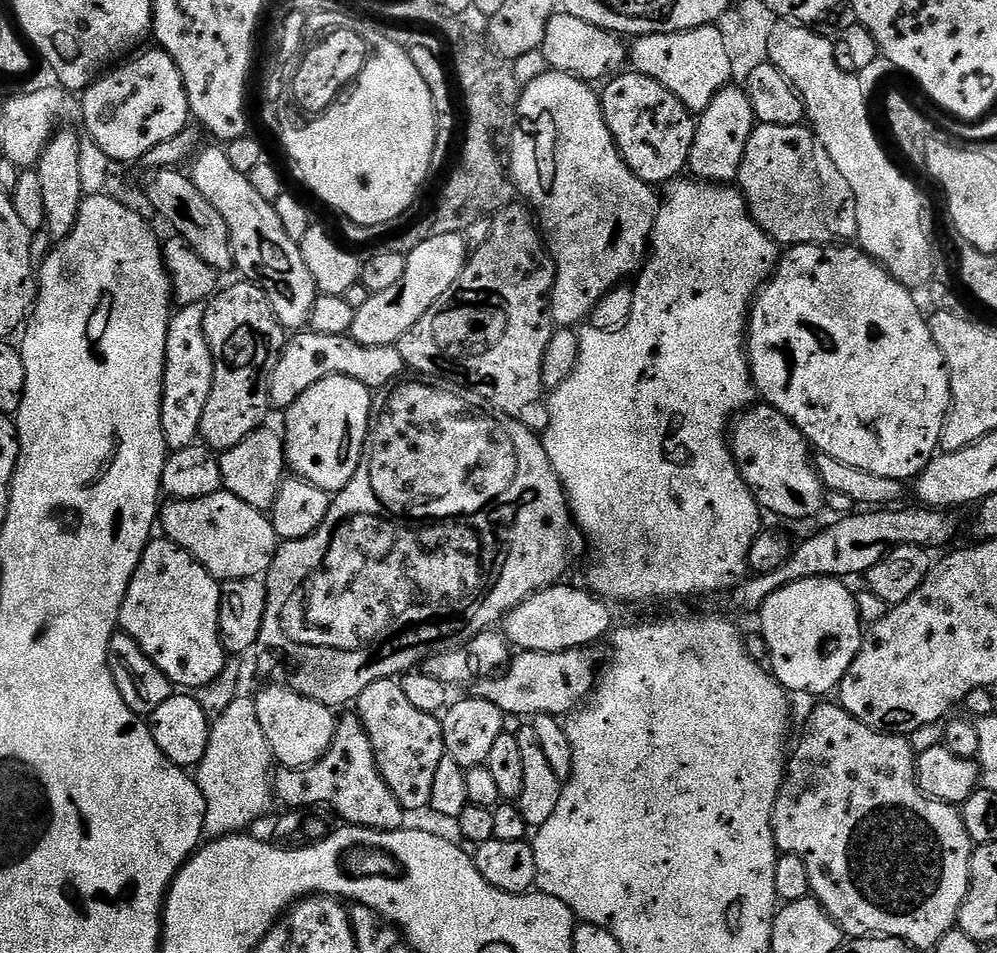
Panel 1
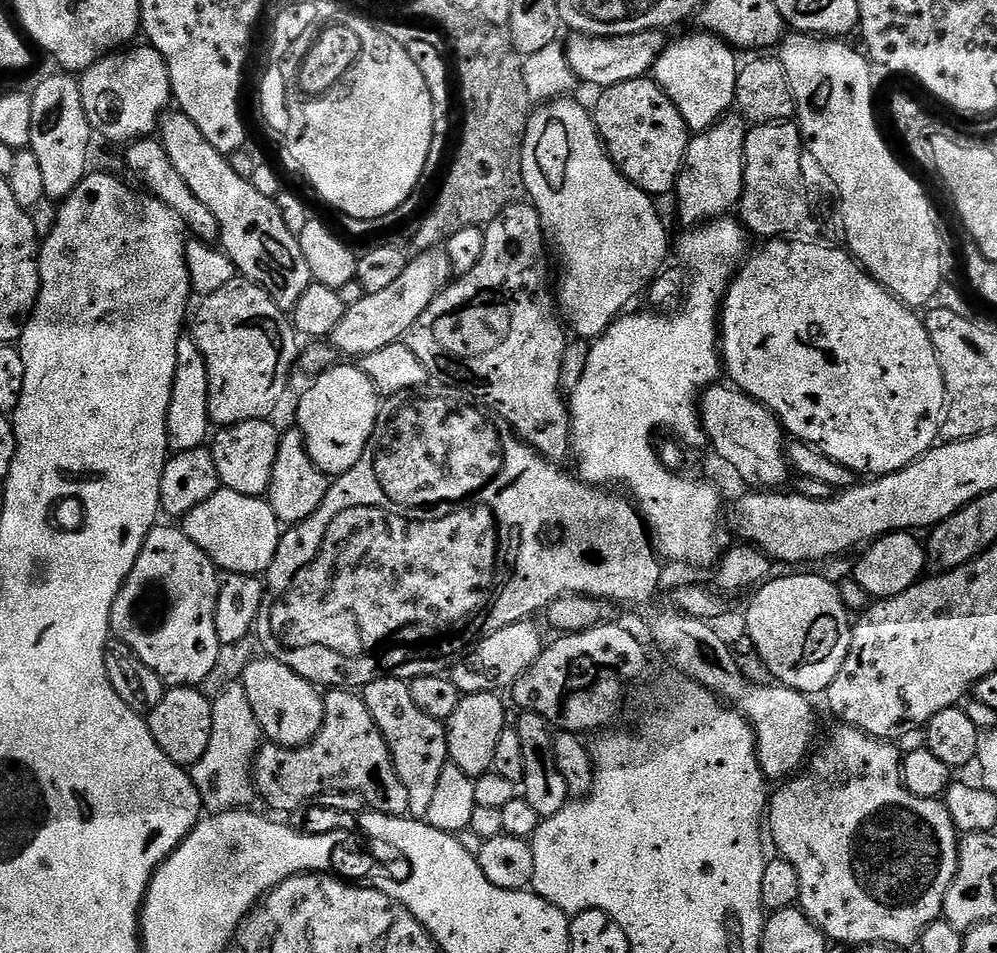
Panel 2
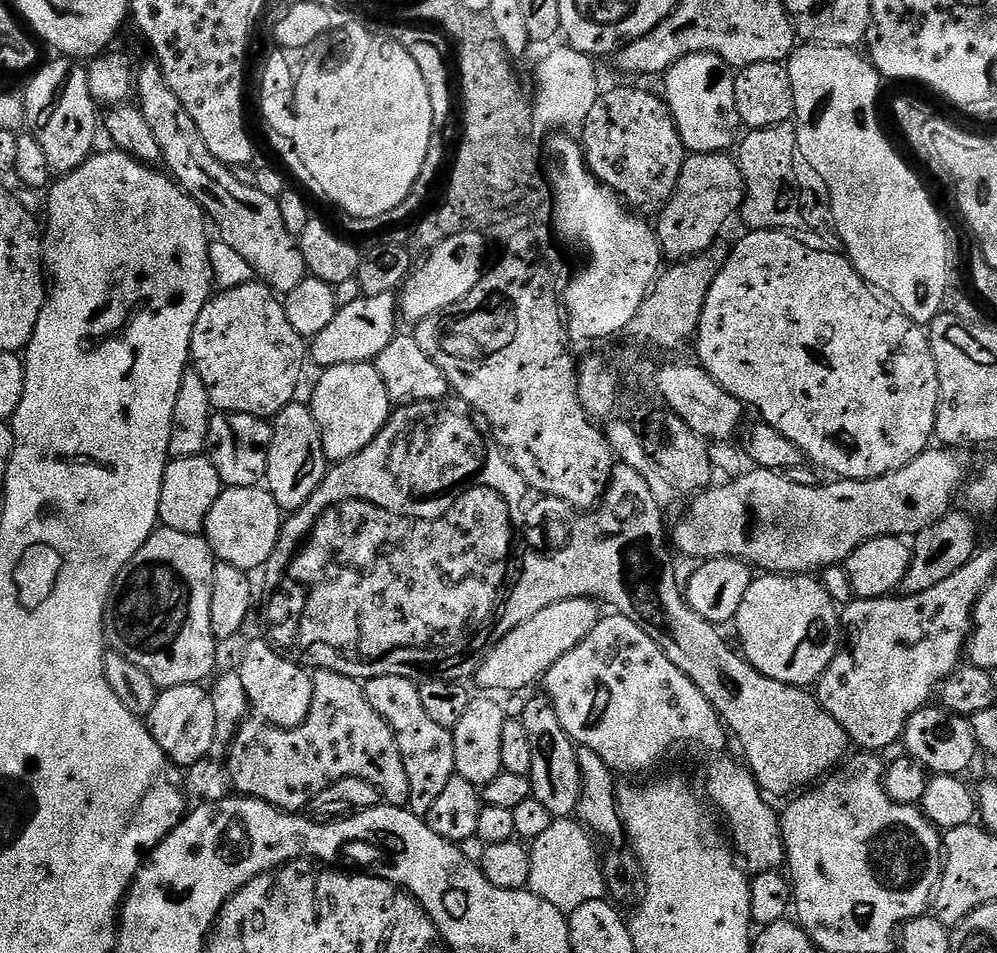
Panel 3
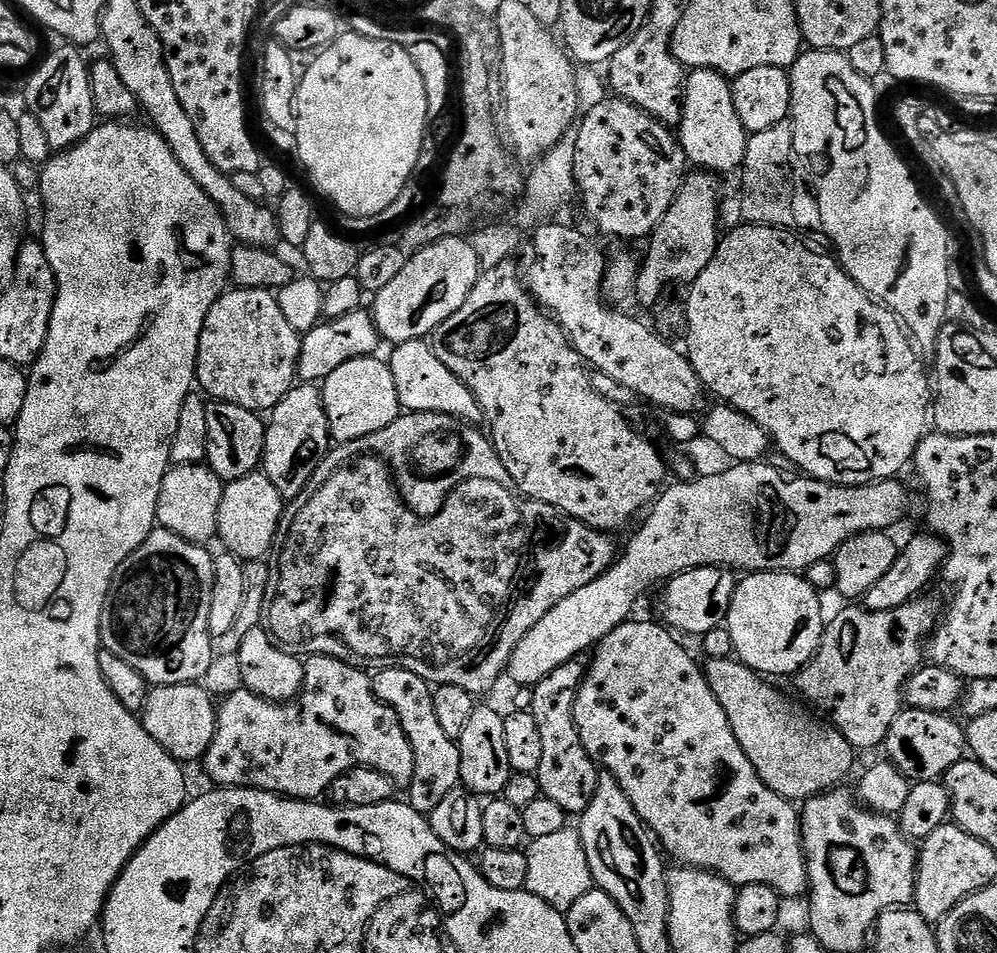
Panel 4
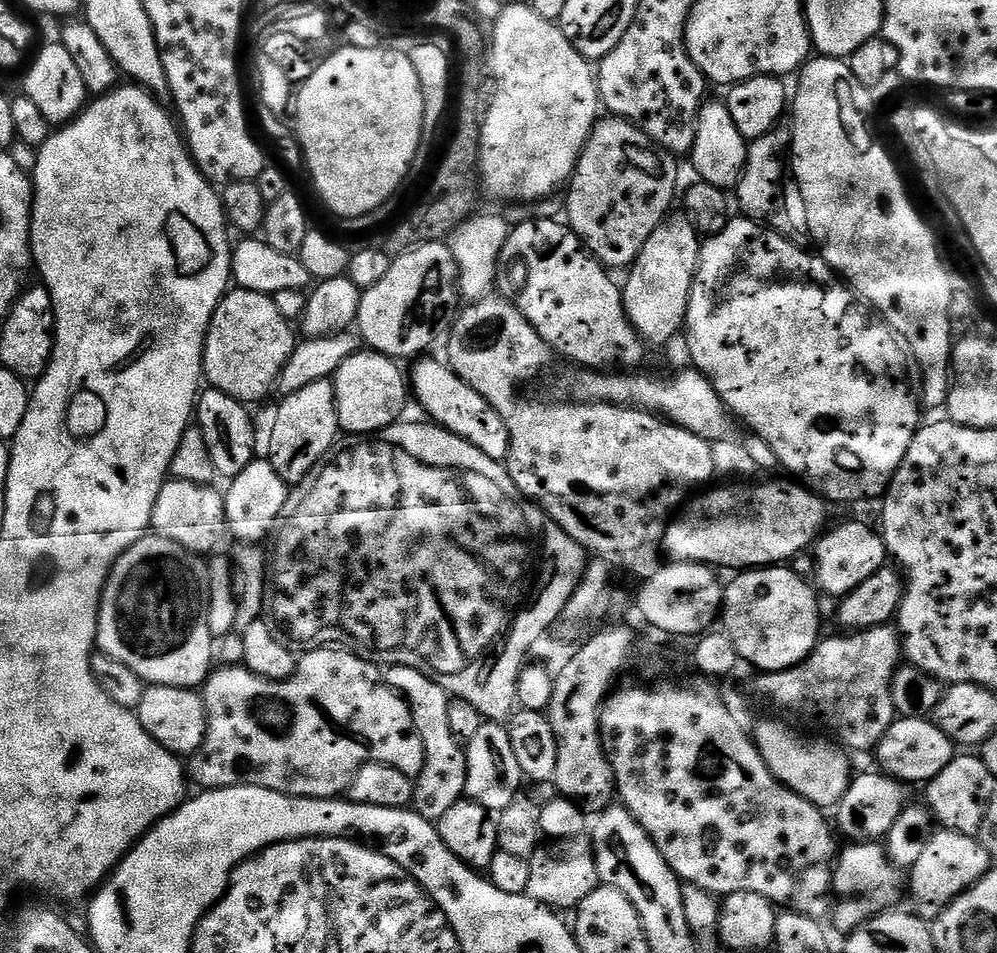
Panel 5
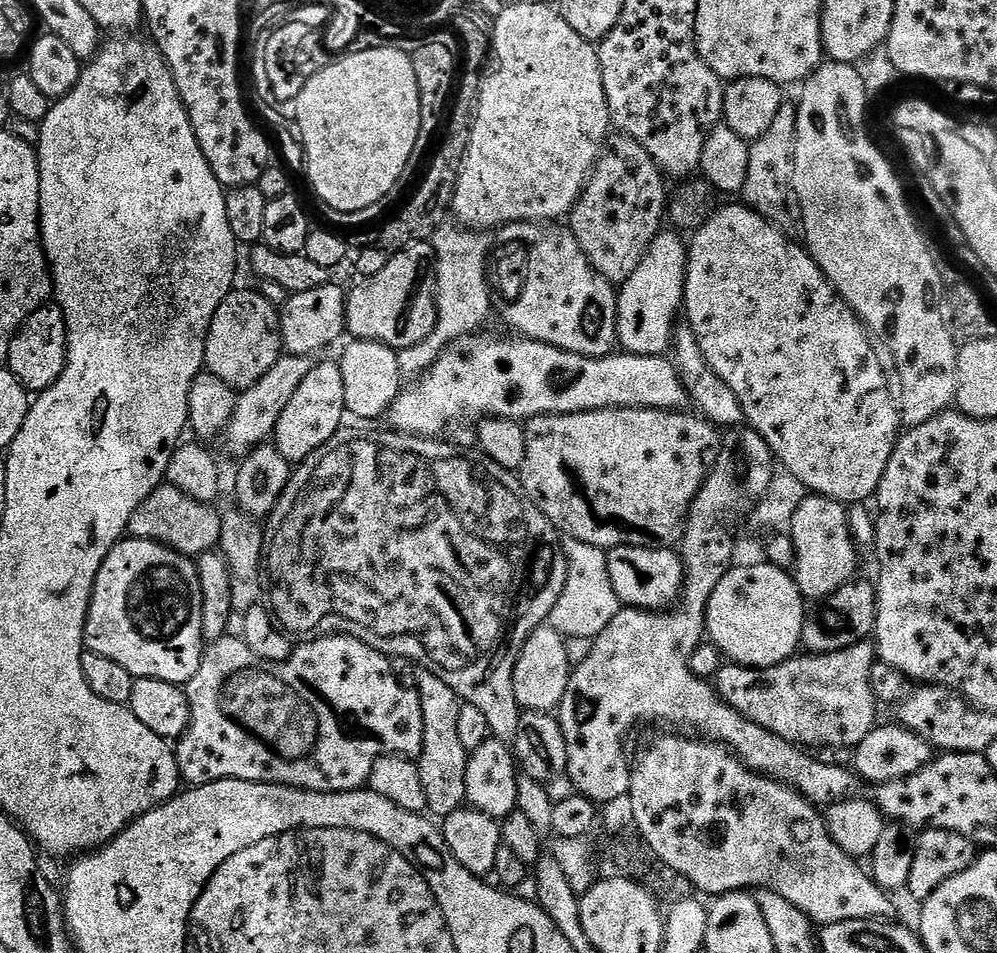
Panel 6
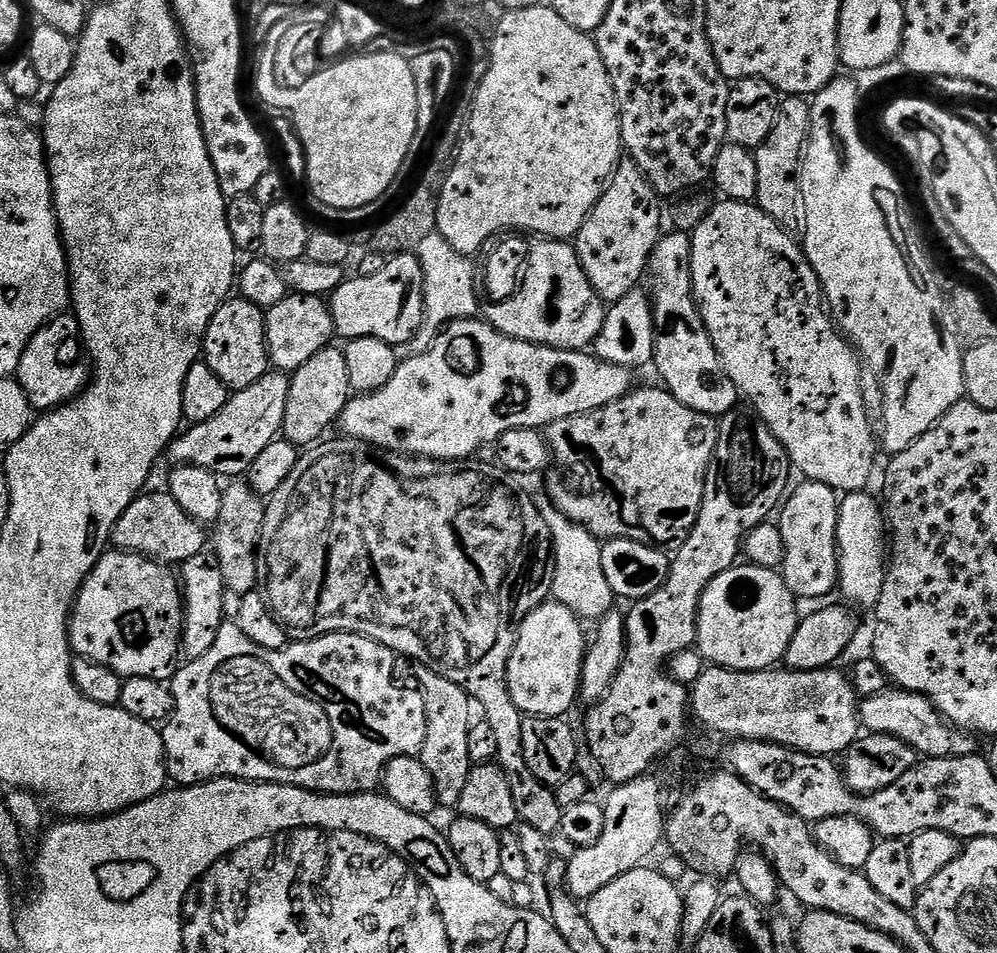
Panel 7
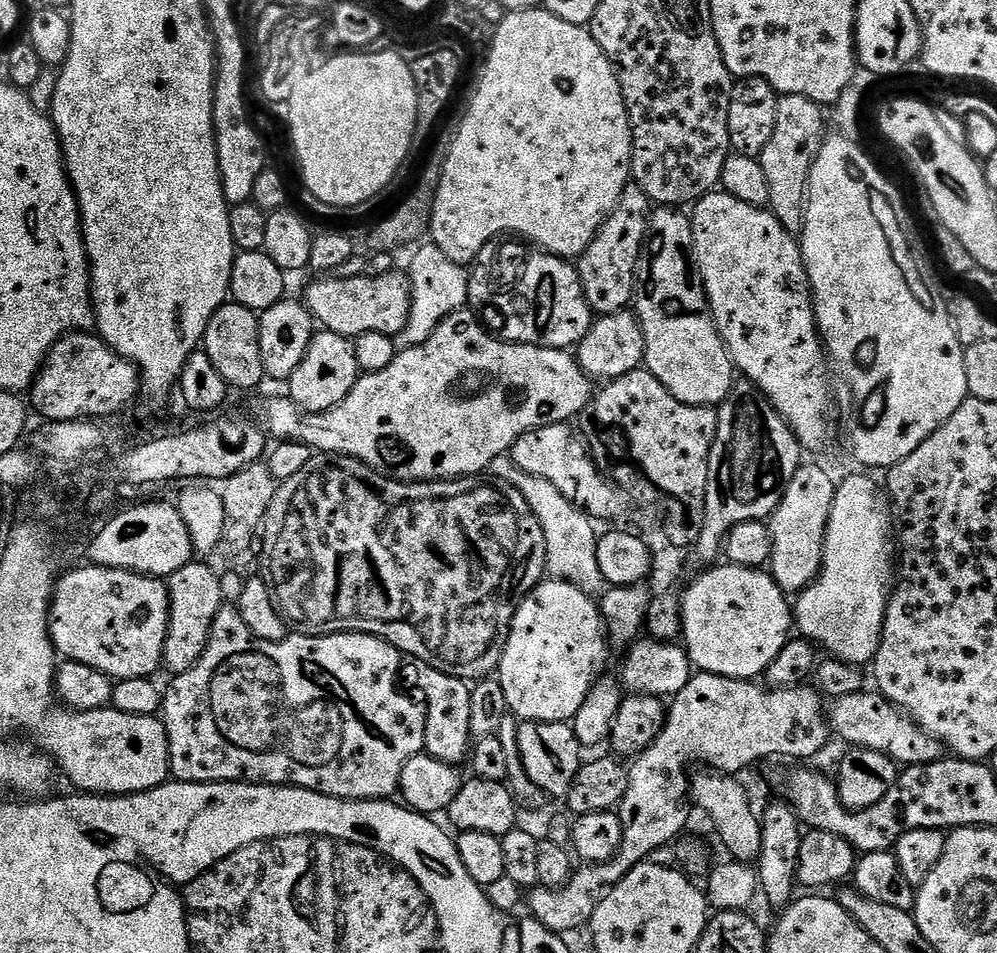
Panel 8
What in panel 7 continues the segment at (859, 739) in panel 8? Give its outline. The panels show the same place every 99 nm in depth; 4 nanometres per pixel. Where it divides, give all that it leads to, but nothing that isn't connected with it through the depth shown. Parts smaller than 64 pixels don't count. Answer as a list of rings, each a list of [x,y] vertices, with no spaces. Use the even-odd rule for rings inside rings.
[[[890,686],[882,694],[861,699],[858,704],[860,723],[865,733],[873,736],[893,736],[929,760],[947,756],[977,755],[977,737],[962,728],[954,728],[945,721],[939,710],[925,696],[907,692],[905,688]]]

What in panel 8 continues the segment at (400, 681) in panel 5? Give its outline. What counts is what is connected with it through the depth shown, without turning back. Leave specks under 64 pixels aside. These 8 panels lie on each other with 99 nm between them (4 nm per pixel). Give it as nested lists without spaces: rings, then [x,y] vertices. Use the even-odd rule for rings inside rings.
[[[417,663],[416,684],[420,687],[426,714],[424,752],[447,764],[463,765],[469,759],[474,743],[472,735],[472,688],[457,676],[434,670],[434,666]]]

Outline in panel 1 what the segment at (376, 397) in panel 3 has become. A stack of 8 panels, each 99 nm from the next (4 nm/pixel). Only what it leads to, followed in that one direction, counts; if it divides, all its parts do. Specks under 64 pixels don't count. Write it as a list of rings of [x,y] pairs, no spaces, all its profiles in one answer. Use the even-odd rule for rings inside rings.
[[[331,376],[306,390],[288,409],[282,427],[284,437],[284,458],[289,469],[292,468],[301,480],[309,480],[314,486],[330,494],[341,492],[354,478],[364,453],[364,443],[368,437],[368,419],[372,409],[373,393],[362,382],[354,382],[349,376]]]

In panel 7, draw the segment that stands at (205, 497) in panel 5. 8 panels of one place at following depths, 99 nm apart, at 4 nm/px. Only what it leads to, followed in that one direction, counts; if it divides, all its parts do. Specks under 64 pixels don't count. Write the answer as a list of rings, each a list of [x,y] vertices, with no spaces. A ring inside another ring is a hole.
[[[148,490],[137,496],[135,502],[124,511],[122,518],[118,518],[111,543],[125,552],[137,552],[139,556],[146,556],[150,560],[179,566],[186,562],[186,558],[194,558],[194,554],[205,551],[206,528],[190,518],[190,514],[186,514],[186,510],[174,502],[167,490]]]

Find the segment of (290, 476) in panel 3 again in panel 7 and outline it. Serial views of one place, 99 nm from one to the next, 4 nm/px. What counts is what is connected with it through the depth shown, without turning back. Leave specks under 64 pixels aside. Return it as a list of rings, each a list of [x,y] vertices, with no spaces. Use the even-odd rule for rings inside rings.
[[[339,347],[324,348],[306,366],[302,366],[290,376],[290,398],[286,401],[286,418],[282,429],[283,439],[297,446],[312,446],[325,439],[324,431],[335,425],[344,413],[353,395],[350,370],[346,358]]]

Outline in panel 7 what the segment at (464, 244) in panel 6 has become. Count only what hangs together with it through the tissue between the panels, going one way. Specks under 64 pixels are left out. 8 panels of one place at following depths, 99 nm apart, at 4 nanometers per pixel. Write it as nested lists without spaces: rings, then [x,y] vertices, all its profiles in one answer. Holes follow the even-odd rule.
[[[434,231],[430,234],[425,241],[420,242],[418,248],[416,249],[416,255],[420,260],[420,265],[423,270],[424,278],[424,324],[419,331],[416,332],[414,338],[406,343],[400,343],[393,345],[394,356],[397,363],[402,361],[409,361],[410,358],[417,357],[419,354],[424,354],[426,350],[433,345],[436,341],[440,332],[443,328],[456,321],[456,320],[467,320],[473,319],[479,312],[478,310],[478,294],[480,298],[480,292],[476,290],[476,278],[474,276],[474,266],[472,263],[473,259],[462,255],[460,252],[453,249],[452,246],[442,236],[439,232]]]

